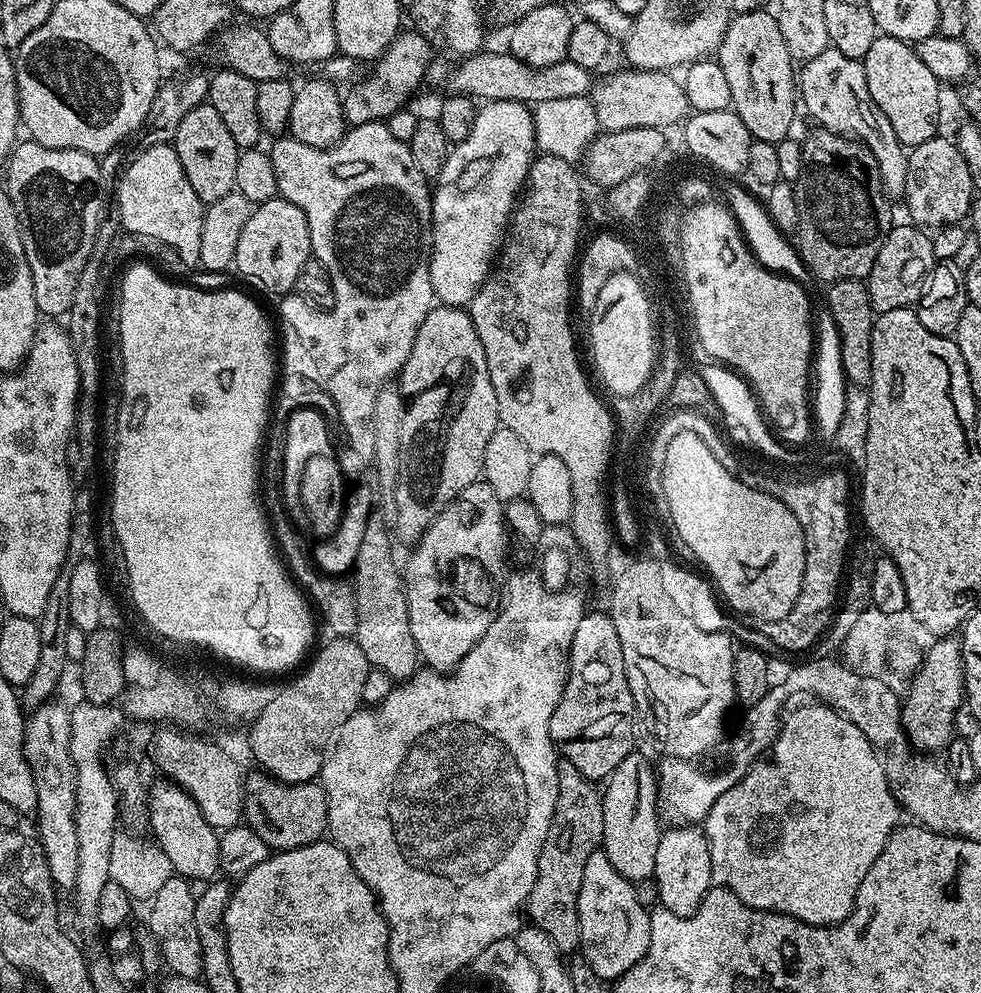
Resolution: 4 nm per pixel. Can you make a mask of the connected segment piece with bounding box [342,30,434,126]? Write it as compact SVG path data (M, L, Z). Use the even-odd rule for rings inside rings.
M415 30L401 31L391 46L375 61L372 76L365 78L361 84L356 84L342 96L344 119L349 125L371 124L384 122L390 114L409 103L408 99L420 88L424 75L428 72L428 59L434 52L428 39Z

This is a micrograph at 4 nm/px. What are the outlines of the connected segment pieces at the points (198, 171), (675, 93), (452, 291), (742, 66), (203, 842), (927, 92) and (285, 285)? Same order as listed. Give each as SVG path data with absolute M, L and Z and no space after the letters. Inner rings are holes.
M205 102L194 106L194 110L182 118L182 126L176 128L174 147L178 162L182 162L182 170L186 170L186 178L190 178L190 186L194 186L194 194L198 194L205 206L236 191L241 149L236 147L234 138L230 138L230 130L226 130L218 110L214 110L212 104Z
M625 68L626 70L620 70L618 72L612 72L606 75L604 78L599 81L596 80L593 83L593 86L590 90L590 99L592 104L595 107L595 116L598 118L598 122L600 124L600 128L603 131L610 132L621 132L624 129L636 129L636 128L659 128L661 130L668 129L667 127L676 123L681 123L687 112L689 111L688 99L685 96L683 85L676 79L676 81L672 78L672 74L667 71L659 71L659 70L639 70L635 68Z
M500 100L485 103L476 113L476 121L470 134L466 134L463 142L449 151L440 175L435 177L434 187L431 189L432 215L428 265L432 295L441 305L471 305L474 294L488 279L490 265L505 239L514 205L525 187L528 168L532 165L536 151L536 127L532 124L529 105L518 101Z
M757 10L733 15L728 21L728 29L721 39L718 59L726 74L732 95L732 108L746 122L746 130L757 140L765 140L776 145L785 139L792 128L792 119L798 112L798 84L794 79L794 61L786 50L786 42L782 42L782 30L778 30L778 22L771 11Z
M175 782L167 783L156 784L153 788L151 785L146 796L148 824L152 827L151 839L166 852L175 875L183 876L189 882L211 881L220 867L220 838L217 829L206 822L202 810L189 792L185 792Z
M877 35L874 46L866 50L862 61L866 74L866 86L870 86L870 98L886 114L898 142L911 150L937 135L938 94L942 84L930 74L930 70L918 58L915 47L909 41L893 36Z
M283 198L268 200L264 204L253 207L250 219L242 229L242 234L238 238L238 250L236 251L235 271L245 276L248 280L253 280L264 292L273 292L276 298L291 293L298 282L298 274L302 271L309 257L312 256L312 243L310 242L310 230L306 222L306 214L294 202Z

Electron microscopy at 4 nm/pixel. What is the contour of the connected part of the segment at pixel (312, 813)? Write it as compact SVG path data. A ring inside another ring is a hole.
M267 774L259 775L252 780L252 792L265 818L272 823L259 825L258 828L269 849L301 848L325 835L328 827L328 799L319 783L281 784Z

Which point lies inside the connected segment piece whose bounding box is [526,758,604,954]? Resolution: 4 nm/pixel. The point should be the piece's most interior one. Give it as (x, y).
(576, 830)

